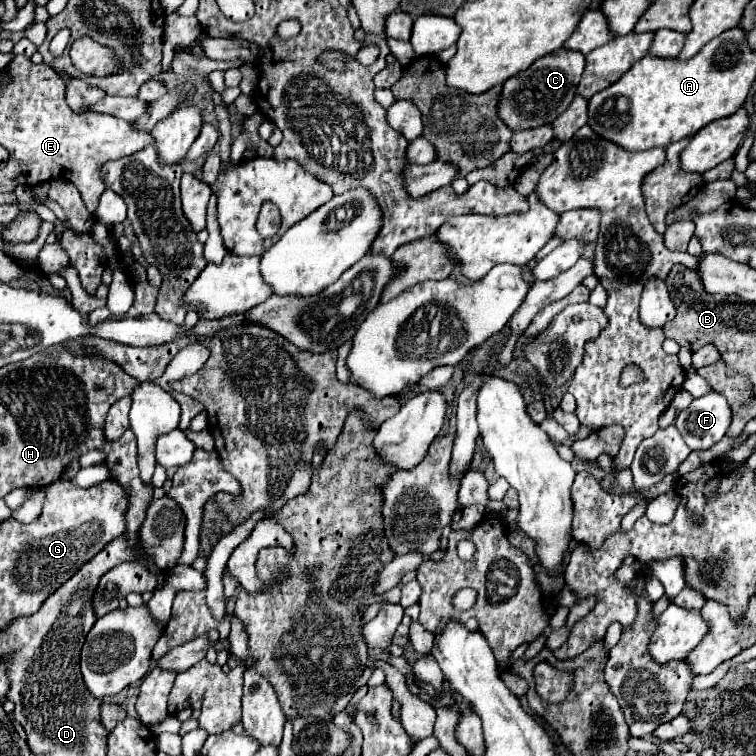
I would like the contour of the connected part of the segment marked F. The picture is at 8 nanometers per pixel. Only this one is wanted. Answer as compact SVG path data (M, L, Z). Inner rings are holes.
M708 393L690 403L688 409L680 411L674 425L692 449L710 449L718 443L732 423L732 411L726 397Z

